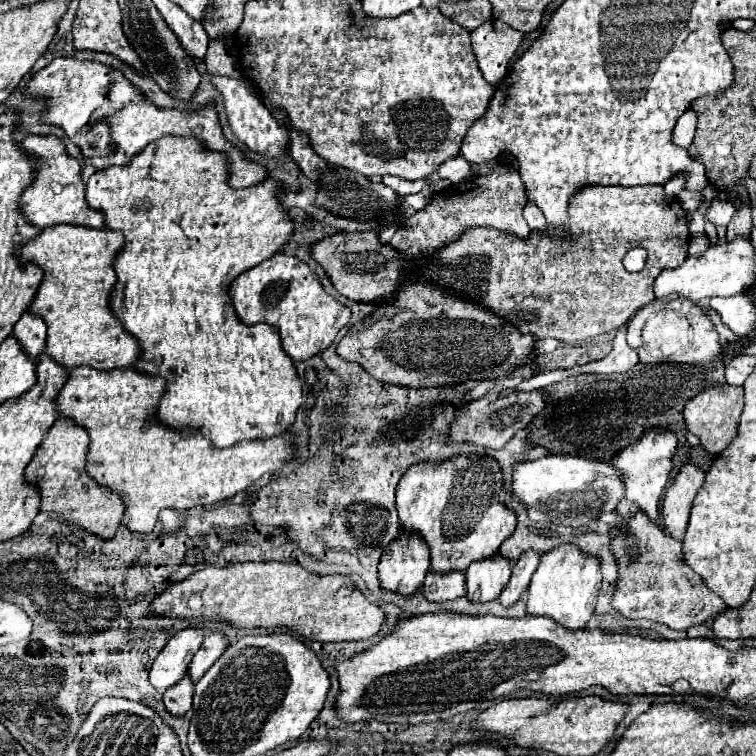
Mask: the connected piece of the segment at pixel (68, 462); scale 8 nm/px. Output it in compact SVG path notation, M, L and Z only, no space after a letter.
M58 418L48 430L44 444L38 446L32 462L24 470L24 480L34 484L40 492L40 512L48 512L52 518L60 518L76 526L88 534L94 534L100 540L110 540L122 522L122 500L118 500L112 492L102 492L90 476L86 476L86 448L88 448L88 432L84 428L74 426L72 420Z

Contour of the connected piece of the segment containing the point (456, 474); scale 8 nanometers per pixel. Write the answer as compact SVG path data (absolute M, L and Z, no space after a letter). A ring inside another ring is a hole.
M456 456L436 464L414 464L402 476L396 490L396 508L402 532L420 534L430 548L430 570L424 582L428 602L450 602L462 598L464 572L470 562L494 558L500 544L512 536L516 514L500 502L502 470L490 456ZM450 572L452 576L434 576Z

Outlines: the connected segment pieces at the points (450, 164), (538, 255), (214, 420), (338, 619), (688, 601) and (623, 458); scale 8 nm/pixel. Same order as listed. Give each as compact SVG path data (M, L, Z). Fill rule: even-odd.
M456 156L454 160L448 160L446 164L442 164L442 168L438 170L438 176L456 184L456 182L468 180L472 172L470 172L470 164L466 164L466 160L462 160L460 156Z
M634 186L634 188L582 188L582 192L578 192L578 196L574 196L574 200L570 202L570 224L564 232L558 232L554 228L550 228L550 236L544 236L544 234L538 234L538 232L532 232L530 240L520 240L516 236L506 236L502 232L494 232L490 228L474 228L470 232L466 232L466 236L446 248L442 248L440 252L434 252L432 256L428 258L422 258L422 260L416 260L412 262L412 266L416 266L416 274L432 280L434 284L438 286L444 286L444 288L454 288L456 292L460 292L462 296L494 310L502 320L510 322L512 326L516 326L522 334L534 334L538 340L540 338L556 338L556 340L564 340L564 342L582 342L582 340L590 340L590 338L596 338L598 334L604 334L604 332L614 332L618 330L622 324L626 324L630 320L630 316L640 310L642 306L646 306L648 302L654 300L654 290L652 290L652 284L654 284L654 276L658 276L658 272L662 268L674 268L678 264L682 264L682 260L688 256L688 218L684 214L684 210L680 208L678 200L676 198L666 198L666 192L662 186L650 186L650 188L642 188L642 186ZM632 248L644 248L648 252L648 258L646 258L646 266L644 270L640 272L628 272L624 266L622 266L622 258L626 256L628 250Z
M164 136L162 140L156 140L154 144L150 144L150 148L144 148L138 156L134 156L134 164L110 166L106 170L100 170L94 176L90 176L88 186L86 186L88 206L92 210L98 210L104 214L104 224L108 230L120 230L124 234L124 246L116 254L116 260L114 260L114 272L116 272L118 280L114 284L114 290L110 292L110 310L120 320L124 330L138 340L140 354L138 354L138 360L134 362L132 368L136 372L142 372L148 376L160 376L166 380L166 392L162 394L162 400L156 406L154 420L158 420L158 424L168 426L176 432L182 432L182 428L184 430L186 428L188 430L206 430L212 446L220 448L220 450L230 448L242 440L264 440L264 438L286 434L294 426L296 412L302 404L302 382L296 374L294 362L290 360L290 356L286 356L282 352L282 346L278 340L278 330L270 328L266 324L244 326L238 320L234 306L230 304L230 298L228 298L228 286L232 284L232 280L236 276L240 276L242 272L254 268L256 264L272 258L276 252L280 252L292 234L294 224L288 218L286 210L278 204L276 196L278 196L278 184L270 184L270 180L264 180L256 186L242 188L242 190L234 190L234 188L226 186L226 156L218 156L218 152L202 152L202 148L198 148L198 144L194 144L194 140L190 140L190 136L186 136L186 138Z
M244 562L224 568L208 566L160 592L150 604L150 616L182 618L182 620L216 620L216 622L228 622L236 628L284 626L316 642L368 640L380 632L380 624L384 620L384 612L376 604L370 604L364 598L364 594L360 594L360 590L352 586L348 578L314 576L308 570L304 570L300 564L286 564L286 562Z
M642 512L616 526L616 534L610 540L610 552L618 562L618 580L610 604L626 618L648 618L674 630L688 630L712 622L728 608L724 600L710 592L704 580L686 566L682 542L674 540L656 524L650 524Z
M650 430L646 432L638 442L634 442L632 446L624 448L622 452L618 452L610 464L620 472L622 476L622 484L624 484L624 498L638 504L640 510L652 520L658 520L658 502L660 496L666 488L666 482L670 478L670 470L672 470L672 456L676 452L676 436L670 430Z

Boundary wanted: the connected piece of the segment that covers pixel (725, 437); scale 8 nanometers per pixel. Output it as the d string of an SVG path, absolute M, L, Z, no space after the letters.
M728 384L726 388L722 388L722 392L712 392L712 388L706 388L700 394L696 394L692 400L688 400L688 404L684 406L684 422L686 422L686 428L694 436L698 436L702 448L716 456L736 438L742 410L744 410L744 388L742 386Z

